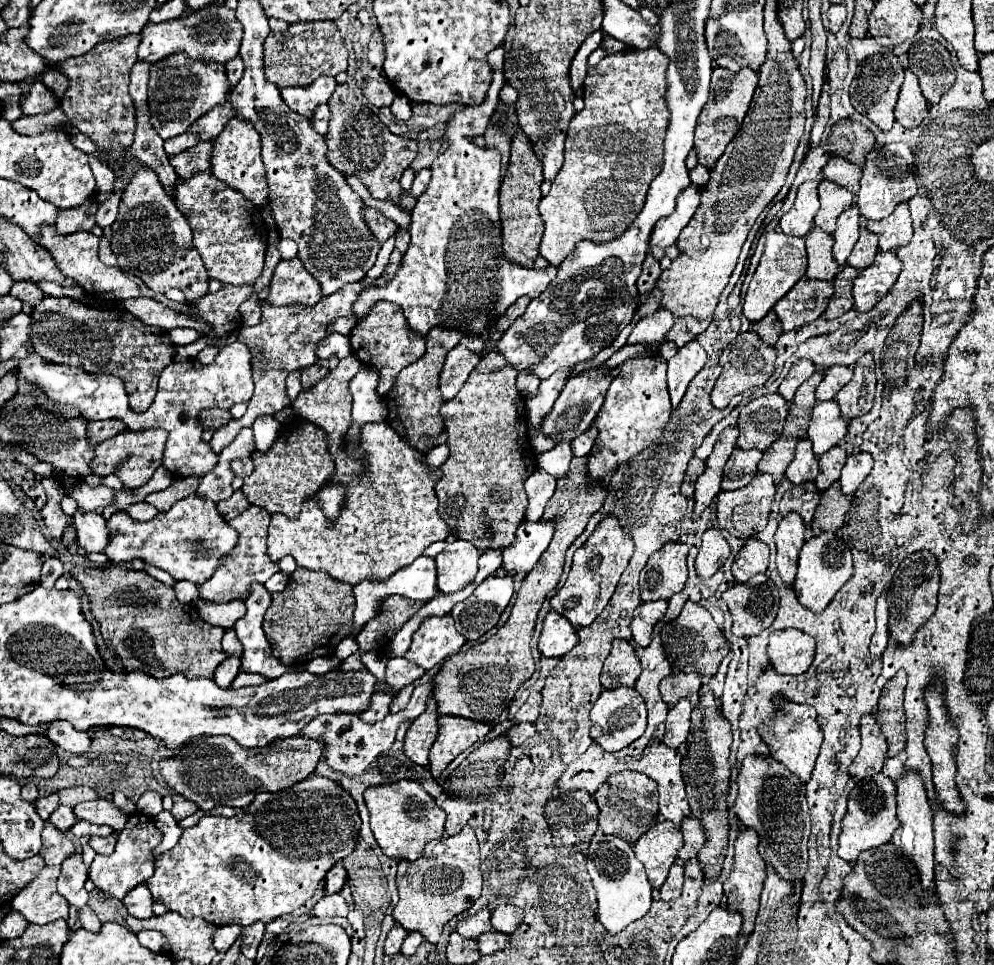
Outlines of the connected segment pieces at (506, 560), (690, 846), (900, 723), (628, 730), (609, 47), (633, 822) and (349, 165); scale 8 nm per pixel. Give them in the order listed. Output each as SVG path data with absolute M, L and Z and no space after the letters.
M539 520L539 522L523 522L517 528L515 540L503 548L503 568L509 574L517 574L519 570L529 572L541 554L547 550L551 536L555 530L555 520Z
M687 816L681 822L681 832L685 836L685 842L683 842L683 848L679 850L679 858L681 860L691 860L691 858L697 856L699 848L705 844L705 832L703 832L699 820L693 818L693 816Z
M899 670L895 678L891 678L881 692L879 708L875 712L875 720L887 740L887 756L893 758L905 748L905 714L903 714L903 692L907 684L905 670Z
M617 686L613 690L601 692L601 696L597 698L597 702L591 708L589 720L591 720L591 732L589 734L591 734L593 742L597 742L607 752L617 752L617 750L629 746L631 742L635 742L645 732L647 710L645 710L643 698L635 692L635 688Z
M607 34L603 35L602 46L608 54L621 50L627 50L628 48L628 45L626 45L625 43L618 41Z
M623 770L609 776L609 780L597 788L593 798L599 806L599 828L605 834L615 834L629 844L635 844L637 838L657 822L657 782L641 772Z
M337 84L329 98L329 130L325 134L327 160L335 170L345 176L357 176L369 194L379 200L397 200L401 194L399 178L417 154L417 142L401 138L389 132L389 128L377 118L377 114L363 104L347 84Z

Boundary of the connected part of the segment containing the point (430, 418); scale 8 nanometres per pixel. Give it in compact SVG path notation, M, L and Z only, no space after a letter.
M431 328L429 334L425 336L427 340L427 352L413 364L409 364L395 380L393 390L383 398L389 408L389 418L387 424L401 436L405 438L413 448L425 452L433 448L431 442L425 442L423 436L439 436L443 430L443 422L439 416L439 408L443 404L441 400L441 390L439 390L439 374L443 370L443 362L447 352L459 344L459 340L465 336L465 332L457 328Z

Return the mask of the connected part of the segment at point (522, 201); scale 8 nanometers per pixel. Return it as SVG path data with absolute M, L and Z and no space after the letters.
M517 130L511 138L511 160L507 174L501 182L499 190L499 206L501 206L501 226L503 226L503 256L521 264L523 268L531 268L535 258L539 256L539 242L543 234L543 220L539 216L539 200L541 200L541 162L533 154L533 148L527 136Z

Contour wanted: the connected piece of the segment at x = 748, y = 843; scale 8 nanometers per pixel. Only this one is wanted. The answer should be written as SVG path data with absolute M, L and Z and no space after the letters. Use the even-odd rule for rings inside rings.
M741 828L741 830L739 830L739 834L737 834L737 838L735 838L735 844L733 844L733 846L735 846L733 868L731 868L731 872L729 872L729 878L723 882L729 908L743 914L743 928L741 928L741 934L745 934L745 936L749 936L751 930L753 930L755 916L757 916L757 910L759 910L759 894L761 894L763 880L765 880L765 874L767 874L767 864L765 864L765 860L759 856L757 844L759 844L757 832L753 832L751 828Z

